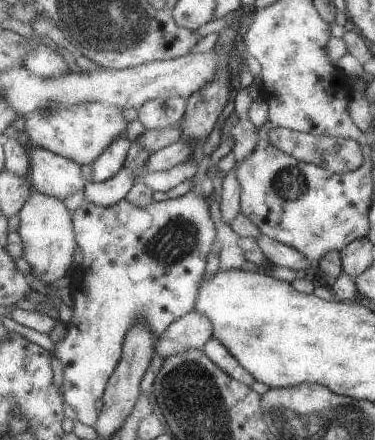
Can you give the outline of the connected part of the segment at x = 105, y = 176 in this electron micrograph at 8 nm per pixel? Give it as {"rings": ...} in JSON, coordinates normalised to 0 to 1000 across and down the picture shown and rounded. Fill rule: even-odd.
{"rings":[[[336,311],[309,316],[259,366],[243,375],[248,414],[277,414],[307,402],[333,377],[344,341],[357,332],[355,320]]]}

